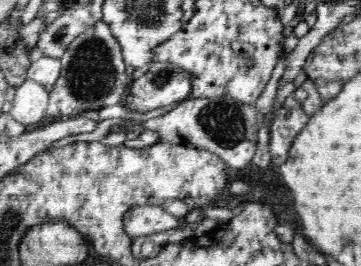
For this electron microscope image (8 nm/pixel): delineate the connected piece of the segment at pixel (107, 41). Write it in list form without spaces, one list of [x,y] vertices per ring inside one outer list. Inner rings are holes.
[[[96,22],[77,36],[61,56],[60,63],[62,64],[60,75],[49,92],[50,102],[40,126],[48,124],[52,118],[59,118],[59,116],[79,117],[79,114],[83,114],[85,110],[98,111],[104,106],[123,103],[129,89],[125,73],[127,68],[121,45],[111,33],[107,23]]]

